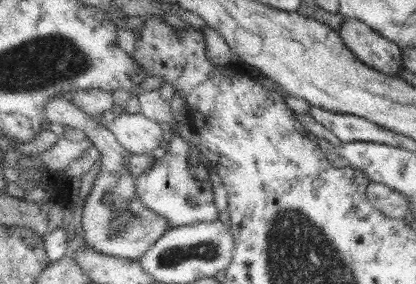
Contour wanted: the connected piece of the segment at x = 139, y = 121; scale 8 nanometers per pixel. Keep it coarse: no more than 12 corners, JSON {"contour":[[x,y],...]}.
{"contour":[[141,112],[116,114],[108,128],[130,154],[168,138]]}

